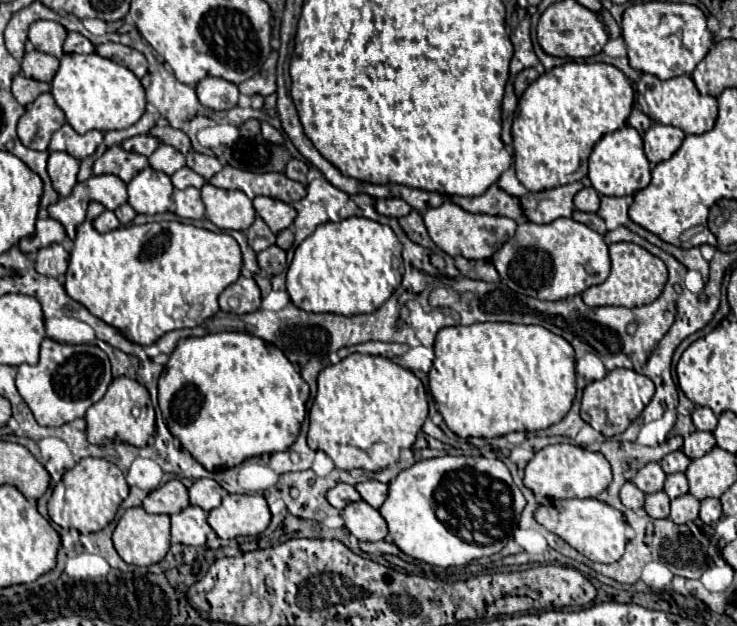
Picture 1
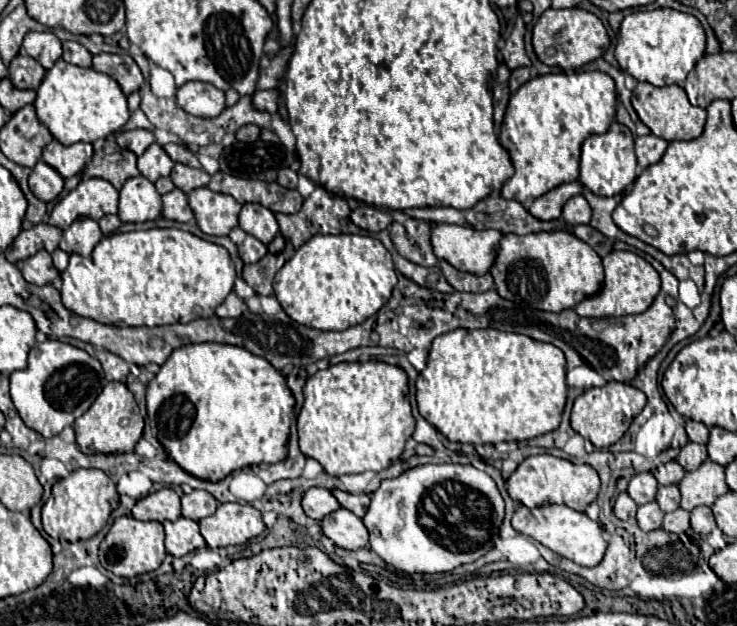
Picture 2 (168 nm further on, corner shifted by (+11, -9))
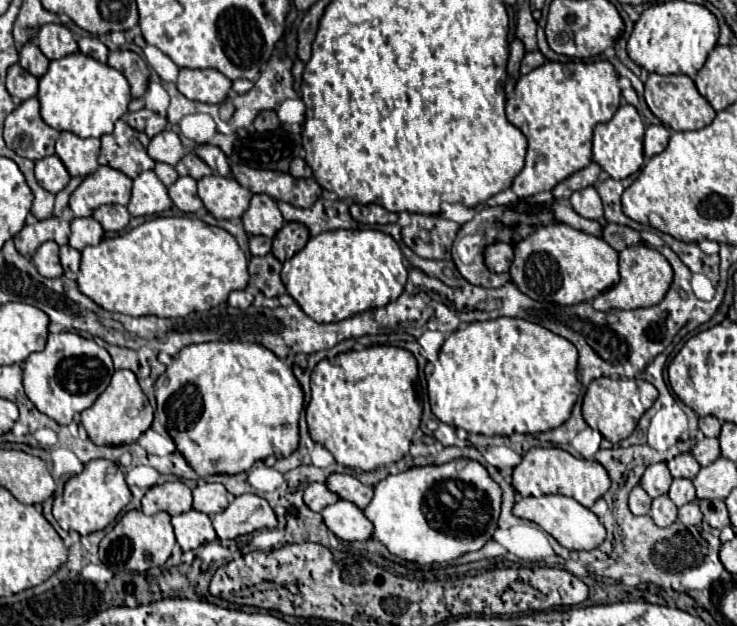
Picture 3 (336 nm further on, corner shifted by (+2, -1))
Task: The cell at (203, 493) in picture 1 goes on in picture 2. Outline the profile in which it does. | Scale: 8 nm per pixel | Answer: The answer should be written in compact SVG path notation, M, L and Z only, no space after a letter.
M191 490L189 494L185 494L181 498L181 506L183 506L183 516L191 518L195 522L215 514L217 510L217 500L205 492L205 490Z

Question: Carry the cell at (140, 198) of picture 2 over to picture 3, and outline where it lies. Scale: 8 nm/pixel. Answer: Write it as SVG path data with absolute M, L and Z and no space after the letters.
M148 170L134 178L132 198L128 202L128 210L132 216L150 216L156 212L164 212L172 206L166 186L158 180L158 176Z

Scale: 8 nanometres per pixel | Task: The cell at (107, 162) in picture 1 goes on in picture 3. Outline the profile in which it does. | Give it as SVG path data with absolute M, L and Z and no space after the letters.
M118 120L112 134L102 136L102 148L98 162L114 170L124 172L128 178L136 178L140 172L154 168L154 160L146 154L150 138L138 130L132 130L124 120Z

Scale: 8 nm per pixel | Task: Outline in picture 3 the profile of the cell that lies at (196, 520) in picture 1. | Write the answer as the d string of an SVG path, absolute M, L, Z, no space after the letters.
M190 510L190 512L174 516L172 526L176 532L176 542L180 544L182 550L194 550L200 544L216 538L210 516L198 512L198 510Z

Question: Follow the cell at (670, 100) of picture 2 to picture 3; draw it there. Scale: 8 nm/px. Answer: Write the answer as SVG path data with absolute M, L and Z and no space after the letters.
M650 74L646 80L644 98L652 114L672 130L700 130L712 124L712 120L716 118L714 108L706 102L704 96L700 96L700 92L696 90L696 84L684 74L672 74L672 76Z

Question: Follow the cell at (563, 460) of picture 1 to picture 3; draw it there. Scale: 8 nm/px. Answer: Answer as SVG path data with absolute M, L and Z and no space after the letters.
M550 446L550 448L532 448L524 454L522 462L514 468L512 474L512 486L522 496L544 496L544 494L564 494L576 498L582 506L592 508L592 504L604 496L604 492L610 488L610 476L606 474L606 468L596 460L576 458L570 452Z

